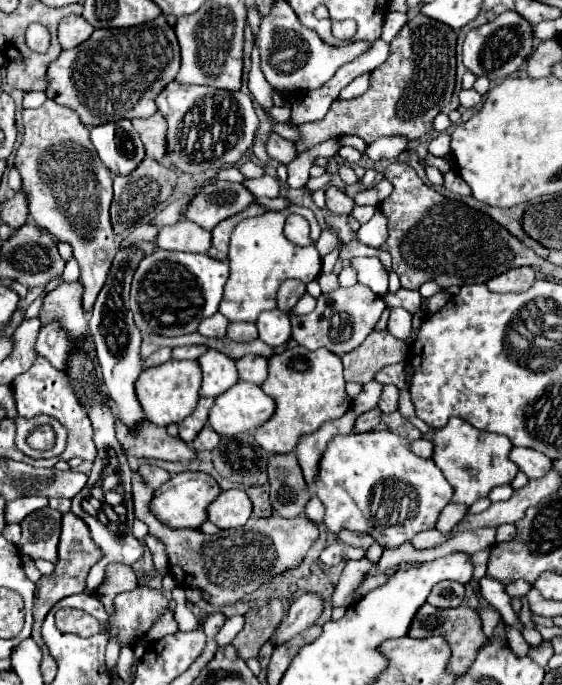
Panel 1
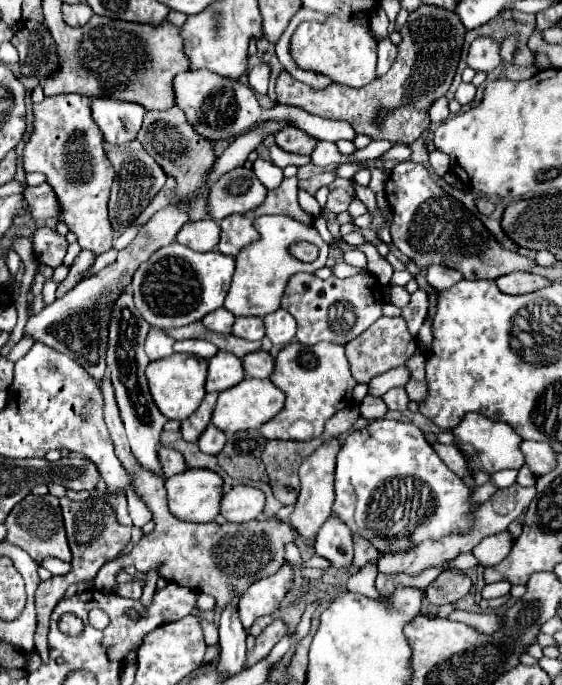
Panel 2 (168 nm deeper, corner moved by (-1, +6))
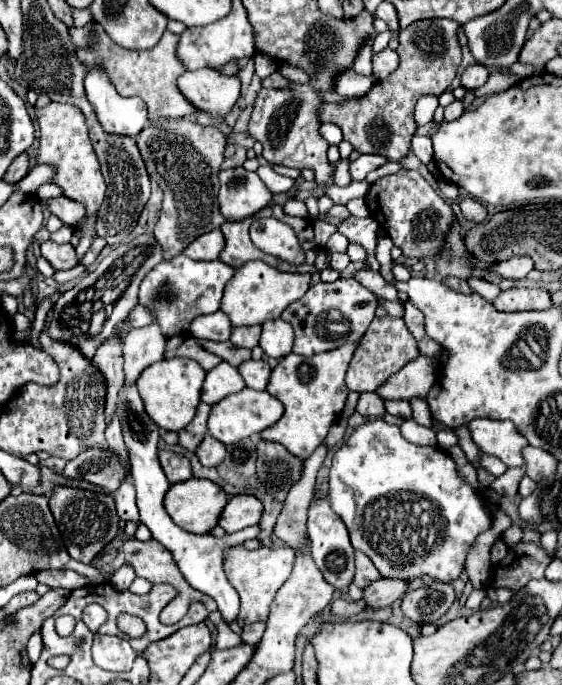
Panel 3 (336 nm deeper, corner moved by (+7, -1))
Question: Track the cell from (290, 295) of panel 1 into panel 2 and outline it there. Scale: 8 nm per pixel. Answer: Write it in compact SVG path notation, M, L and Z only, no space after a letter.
M361 272L343 280L335 276L321 280L313 274L295 274L287 284L281 308L297 320L297 342L305 346L323 340L347 344L383 316L383 286L371 272Z

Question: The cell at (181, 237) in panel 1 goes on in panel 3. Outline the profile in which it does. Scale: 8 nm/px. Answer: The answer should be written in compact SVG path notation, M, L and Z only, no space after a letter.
M215 229L211 233L197 237L193 243L189 243L183 249L183 255L187 255L189 259L195 259L195 261L213 261L219 257L223 245L225 245L223 233L219 229Z

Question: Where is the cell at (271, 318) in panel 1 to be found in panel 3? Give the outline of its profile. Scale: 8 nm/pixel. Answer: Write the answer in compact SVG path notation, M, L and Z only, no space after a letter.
M273 319L263 323L263 333L259 341L261 349L269 357L283 357L291 353L293 347L293 327L283 319Z

